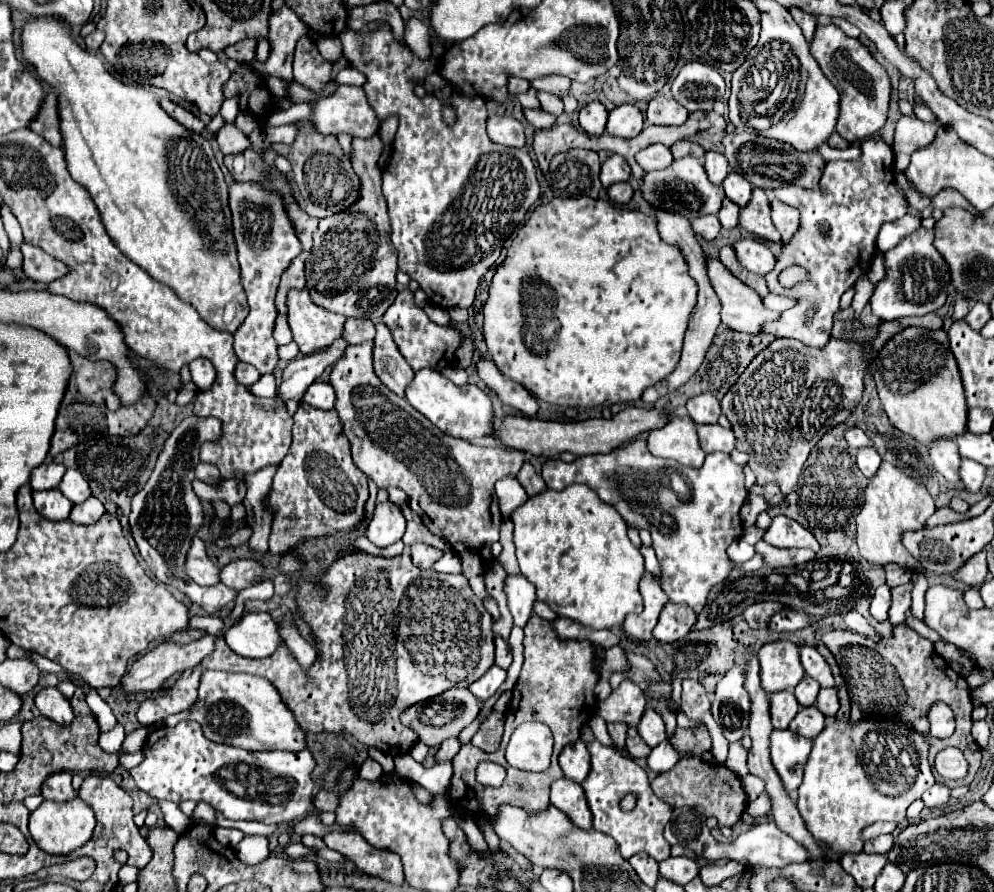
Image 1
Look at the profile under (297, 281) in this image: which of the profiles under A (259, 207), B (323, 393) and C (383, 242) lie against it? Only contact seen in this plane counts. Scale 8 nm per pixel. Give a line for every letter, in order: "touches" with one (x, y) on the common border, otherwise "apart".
A: touches (280, 279)
B: apart
C: touches (304, 270)

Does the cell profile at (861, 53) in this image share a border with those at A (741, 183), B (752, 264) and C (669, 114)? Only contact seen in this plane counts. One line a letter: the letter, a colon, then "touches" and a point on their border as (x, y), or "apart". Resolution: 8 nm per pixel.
A: apart
B: apart
C: apart

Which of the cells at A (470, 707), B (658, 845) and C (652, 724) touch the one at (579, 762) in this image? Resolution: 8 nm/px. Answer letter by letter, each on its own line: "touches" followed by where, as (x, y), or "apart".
A: apart
B: touches (589, 762)
C: apart

